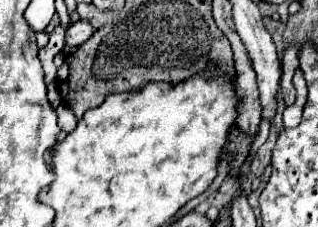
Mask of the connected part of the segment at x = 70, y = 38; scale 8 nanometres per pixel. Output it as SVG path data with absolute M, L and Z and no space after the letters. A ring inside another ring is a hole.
M88 21L72 23L70 29L66 31L66 47L78 47L78 45L82 45L92 33L94 31L92 31L92 25Z

